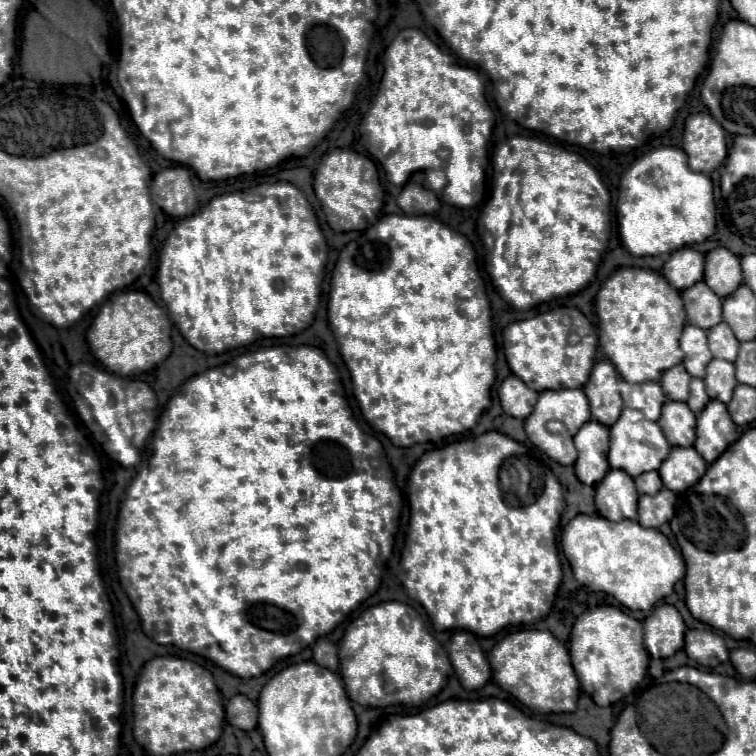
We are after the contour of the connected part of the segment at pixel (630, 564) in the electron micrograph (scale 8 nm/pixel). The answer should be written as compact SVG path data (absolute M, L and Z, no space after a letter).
M578 514L574 516L564 528L560 538L562 550L572 566L574 578L588 586L594 592L606 592L614 596L622 606L630 610L650 610L656 602L670 596L674 590L674 584L684 576L686 564L682 554L670 544L670 540L656 528L644 528L638 524L638 520L620 520L610 522L598 514Z

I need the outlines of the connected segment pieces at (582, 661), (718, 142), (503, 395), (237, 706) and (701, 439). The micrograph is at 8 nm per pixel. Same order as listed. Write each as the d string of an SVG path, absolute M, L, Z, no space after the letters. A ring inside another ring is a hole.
M598 606L576 618L570 634L570 658L580 686L598 706L626 698L648 670L648 652L642 642L642 624L618 606Z
M708 112L695 113L686 120L682 148L694 172L710 174L726 158L726 132Z
M508 376L502 382L502 386L498 388L498 398L500 398L502 410L508 416L528 418L528 414L536 406L538 392L532 390L532 388L528 388L518 376ZM528 402L530 402L530 410L528 410Z
M236 694L226 702L226 720L232 726L240 730L252 730L256 728L256 718L258 718L258 708L244 694Z
M710 400L698 414L694 448L712 464L736 438L736 424L728 416L726 406L720 400Z

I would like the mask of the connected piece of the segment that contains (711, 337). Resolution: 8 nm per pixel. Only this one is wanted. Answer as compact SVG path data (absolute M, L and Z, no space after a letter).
M720 322L716 324L716 328L708 330L708 344L710 344L710 352L714 354L714 358L734 362L738 356L740 342L736 340L736 336L732 334L726 322Z

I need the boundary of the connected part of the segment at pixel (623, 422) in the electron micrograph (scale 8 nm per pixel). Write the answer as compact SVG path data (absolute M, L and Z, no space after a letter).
M624 408L616 424L610 426L610 450L608 450L610 468L620 468L628 472L632 478L640 476L640 472L658 470L664 458L668 456L668 452L670 452L670 444L666 444L666 438L660 432L660 426L648 420L642 412L634 408Z

